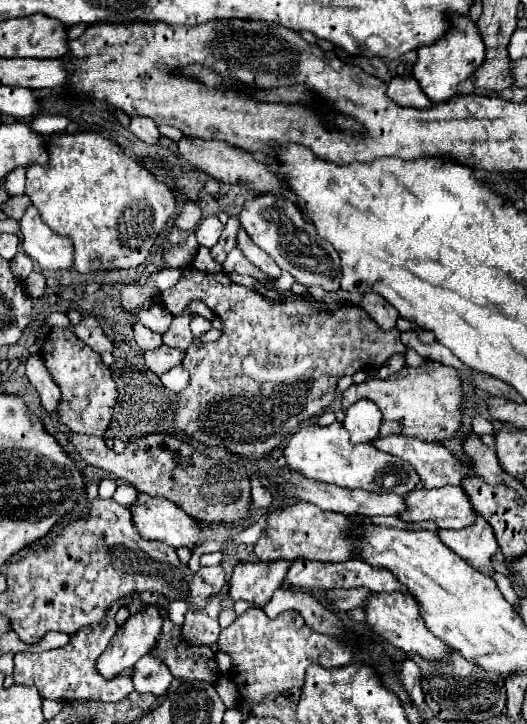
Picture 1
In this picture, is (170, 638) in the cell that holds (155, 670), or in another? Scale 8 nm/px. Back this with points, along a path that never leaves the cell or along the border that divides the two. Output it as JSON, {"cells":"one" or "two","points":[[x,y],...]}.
{"cells":"two","points":[[152,651],[158,658],[161,658],[161,661],[165,662],[165,665],[168,665],[175,679]]}

